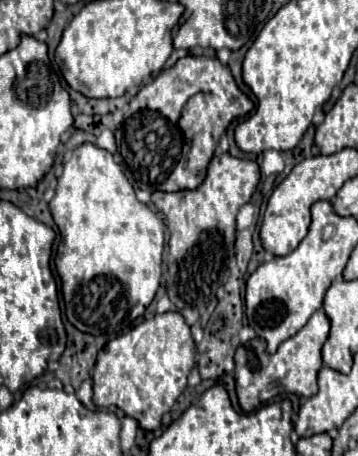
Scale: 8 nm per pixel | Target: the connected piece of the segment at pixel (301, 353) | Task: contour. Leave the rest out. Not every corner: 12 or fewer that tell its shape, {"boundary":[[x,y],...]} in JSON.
{"boundary":[[318,310],[268,354],[264,340],[238,346],[240,408],[252,412],[282,390],[318,390],[330,320]]}

